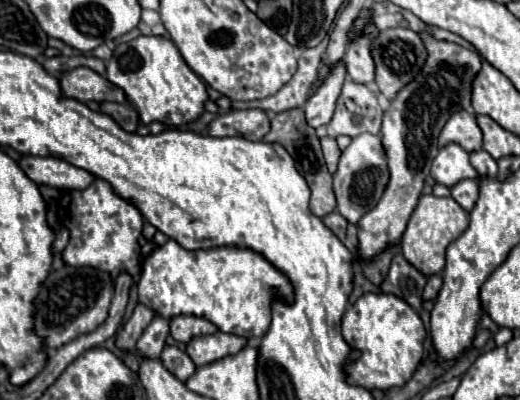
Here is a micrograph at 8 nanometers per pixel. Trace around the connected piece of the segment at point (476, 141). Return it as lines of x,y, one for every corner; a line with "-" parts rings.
459,111
459,113
451,115
451,119
445,123
445,127
439,135
439,149
449,143
457,143
469,153
479,151
483,147
483,135
479,133
475,115
471,115
467,111

